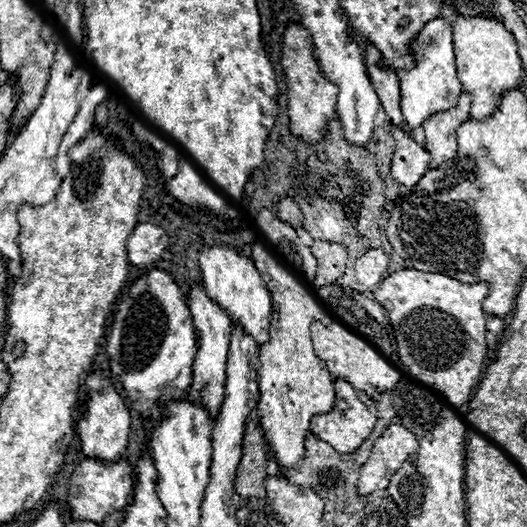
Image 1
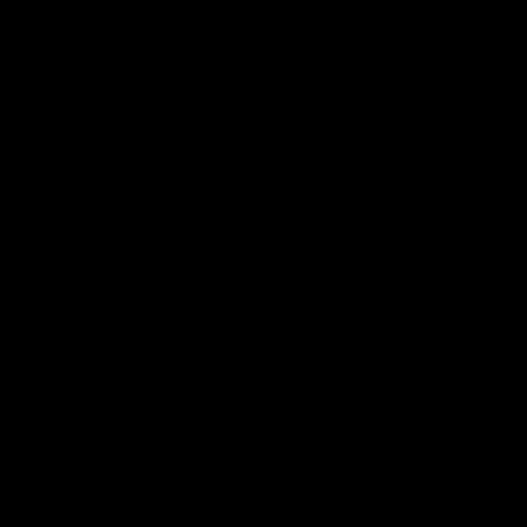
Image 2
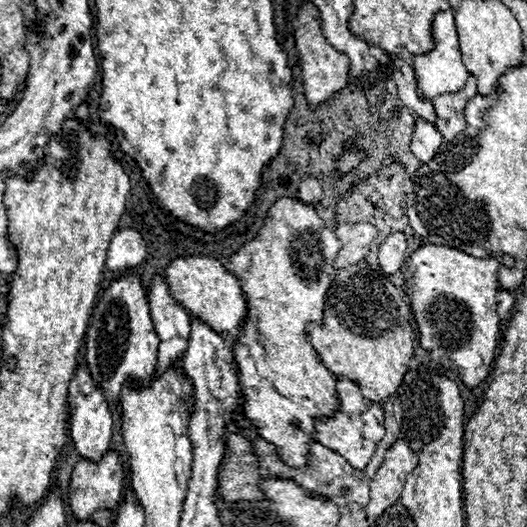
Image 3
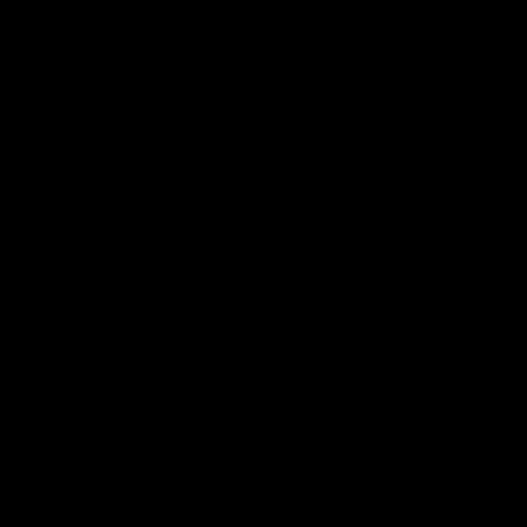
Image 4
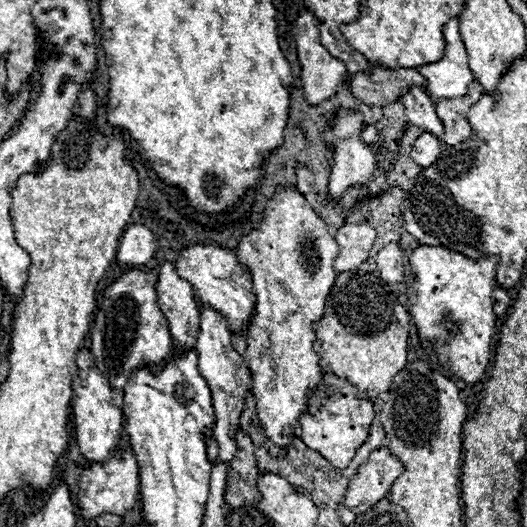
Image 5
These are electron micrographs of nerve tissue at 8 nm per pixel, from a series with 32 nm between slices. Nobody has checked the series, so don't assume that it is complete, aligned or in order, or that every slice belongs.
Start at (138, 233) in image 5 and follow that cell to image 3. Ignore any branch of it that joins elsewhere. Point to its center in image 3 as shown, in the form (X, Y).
(129, 248)

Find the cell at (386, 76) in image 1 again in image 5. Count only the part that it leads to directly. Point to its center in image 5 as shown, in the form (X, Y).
(420, 111)

